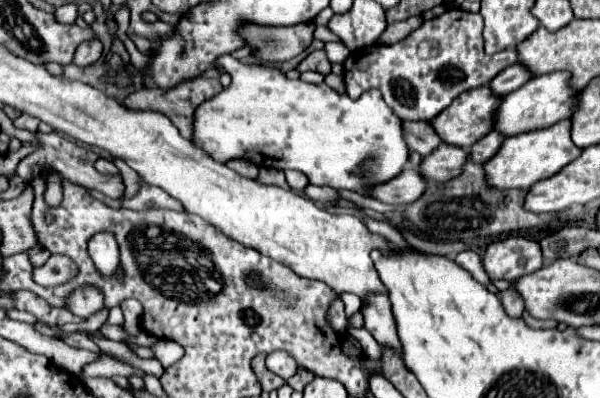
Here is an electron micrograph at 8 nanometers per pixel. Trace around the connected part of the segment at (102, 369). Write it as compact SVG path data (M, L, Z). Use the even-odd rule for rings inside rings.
M101 354L101 358L89 366L85 366L81 372L79 372L79 378L91 378L91 376L129 376L131 374L131 368L129 364L123 364L123 362L117 362L105 354Z

